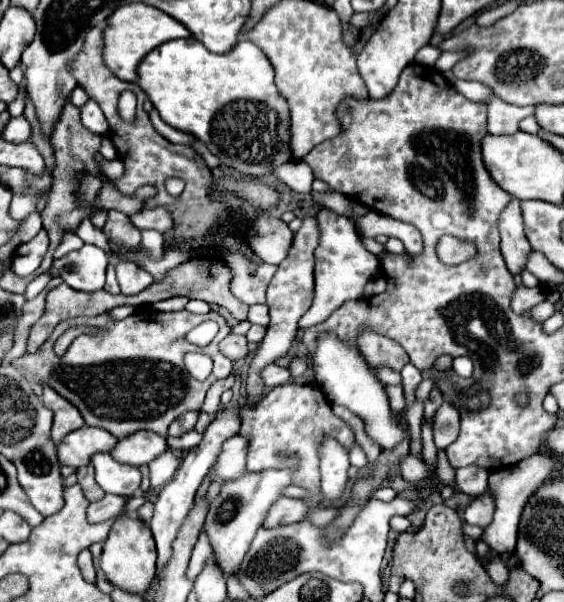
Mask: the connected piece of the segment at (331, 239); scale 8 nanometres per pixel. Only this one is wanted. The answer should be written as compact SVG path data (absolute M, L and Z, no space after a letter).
M323 208L317 214L317 226L319 226L319 246L315 248L315 298L311 308L299 320L299 328L303 330L329 318L331 312L337 310L343 302L361 298L365 282L375 278L379 272L377 256L363 246L355 226L345 216L339 216Z

